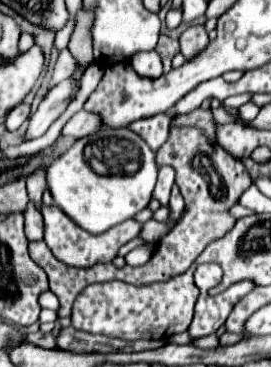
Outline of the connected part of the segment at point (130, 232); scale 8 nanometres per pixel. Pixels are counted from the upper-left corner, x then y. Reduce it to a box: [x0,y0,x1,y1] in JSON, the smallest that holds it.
[40,203,142,267]

